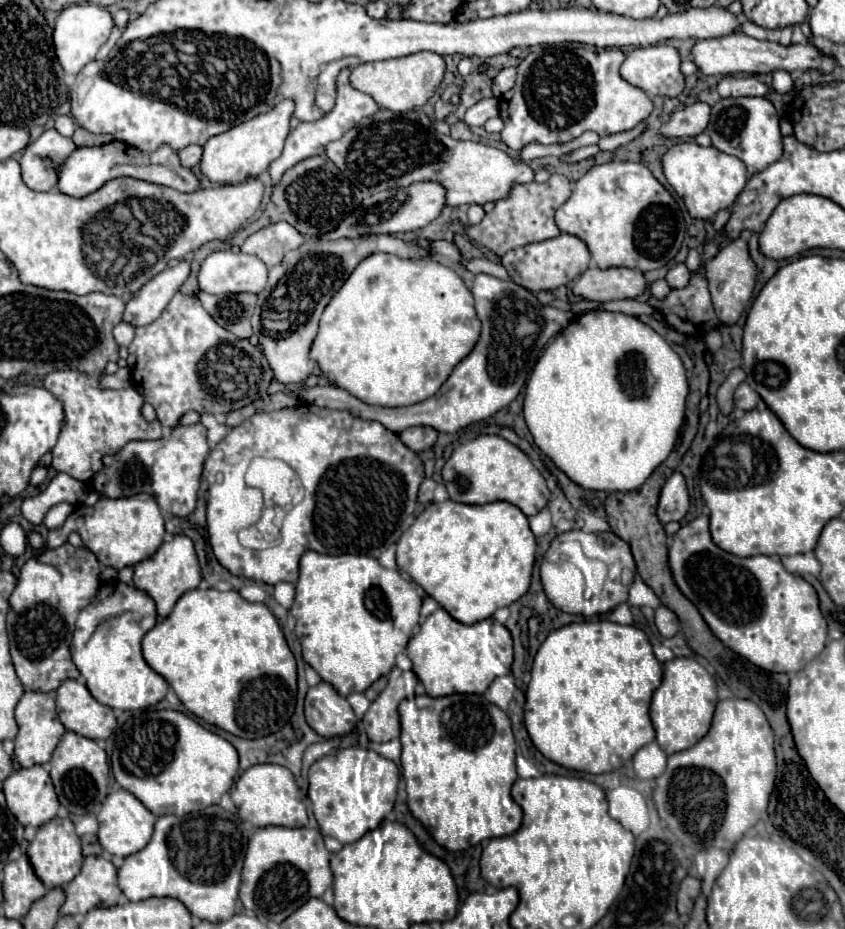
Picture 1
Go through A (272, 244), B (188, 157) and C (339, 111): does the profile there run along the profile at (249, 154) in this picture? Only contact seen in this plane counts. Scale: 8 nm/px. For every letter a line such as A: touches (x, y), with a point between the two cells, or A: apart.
A: apart
B: touches (201, 155)
C: touches (281, 150)

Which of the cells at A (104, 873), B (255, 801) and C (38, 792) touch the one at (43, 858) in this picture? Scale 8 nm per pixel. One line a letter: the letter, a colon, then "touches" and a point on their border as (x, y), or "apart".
A: touches (77, 874)
B: apart
C: touches (47, 821)

